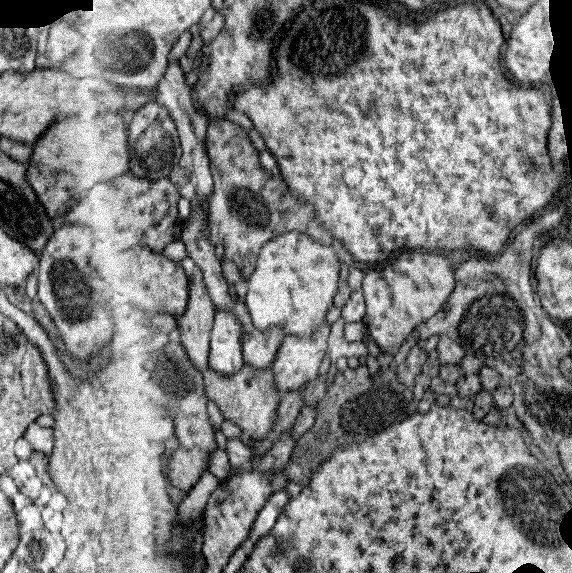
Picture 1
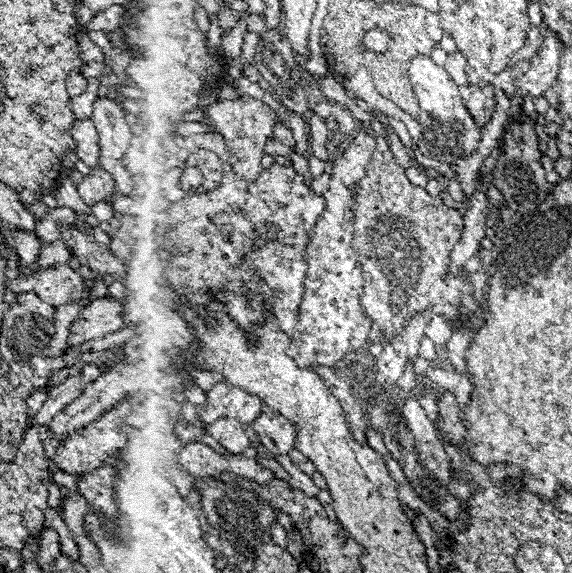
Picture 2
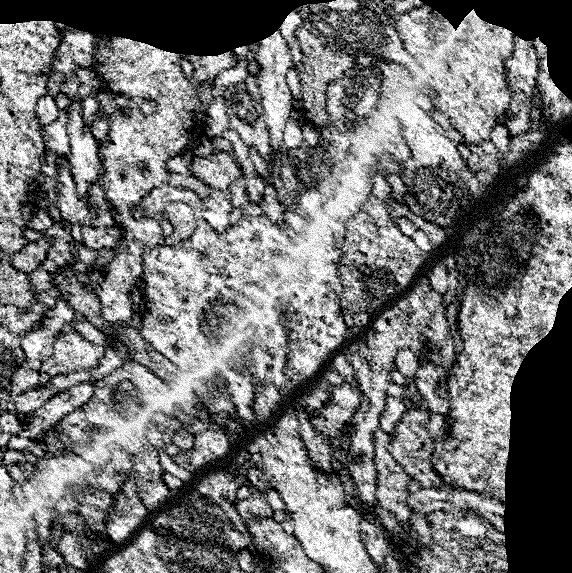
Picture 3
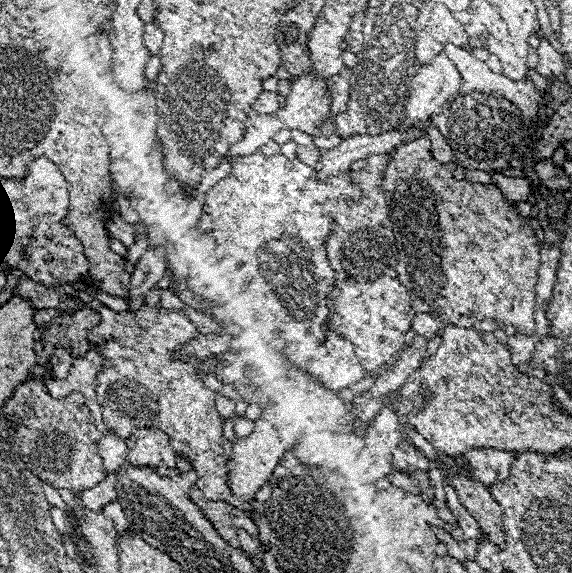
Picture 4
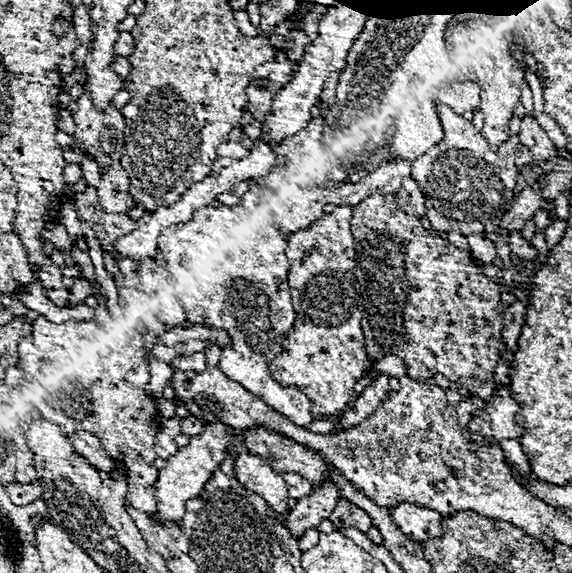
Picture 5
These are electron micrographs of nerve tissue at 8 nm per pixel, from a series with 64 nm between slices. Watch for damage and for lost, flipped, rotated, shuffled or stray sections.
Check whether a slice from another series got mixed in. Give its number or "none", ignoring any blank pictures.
1

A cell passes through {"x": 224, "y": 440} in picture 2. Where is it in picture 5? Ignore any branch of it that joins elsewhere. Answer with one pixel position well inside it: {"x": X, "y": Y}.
{"x": 254, "y": 473}

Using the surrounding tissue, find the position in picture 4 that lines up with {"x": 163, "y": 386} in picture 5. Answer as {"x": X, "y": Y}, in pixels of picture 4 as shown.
{"x": 221, "y": 376}

